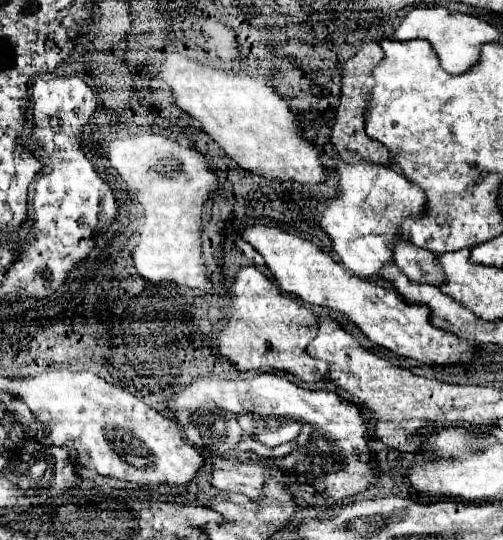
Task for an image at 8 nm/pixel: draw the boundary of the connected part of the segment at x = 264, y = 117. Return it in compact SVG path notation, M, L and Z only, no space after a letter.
M173 52L161 64L159 78L171 86L171 92L177 100L177 106L181 110L185 110L191 118L201 122L203 130L243 170L255 172L255 174L265 176L265 178L273 178L273 180L295 180L295 182L307 184L307 186L321 184L321 182L327 180L327 168L321 162L319 150L311 142L307 142L299 122L295 120L295 116L291 114L291 110L287 106L287 102L277 92L273 92L269 86L265 86L263 82L259 82L255 78L249 78L249 76L243 76L243 74L229 74L229 72L215 70L215 68L203 64L203 62L197 62L193 58L177 54L177 52Z

